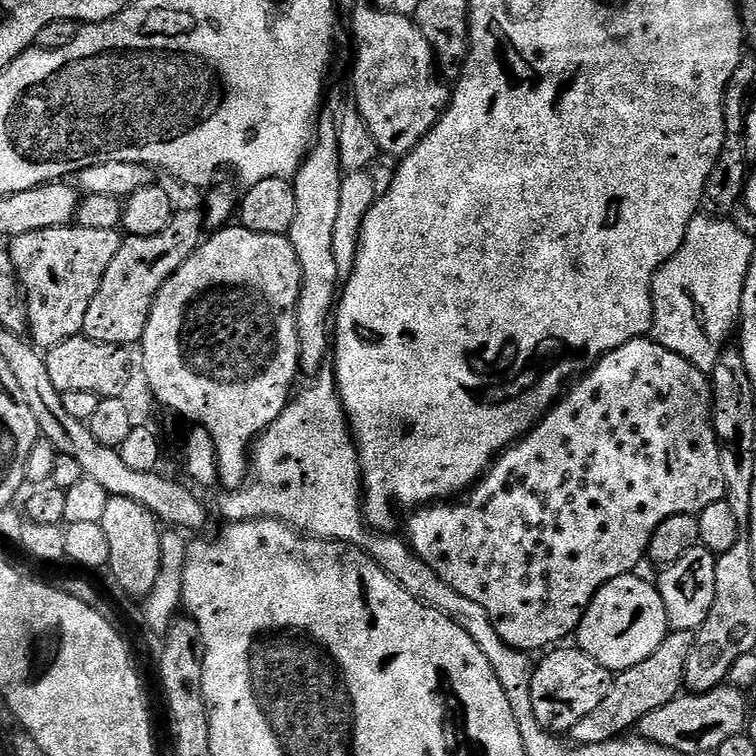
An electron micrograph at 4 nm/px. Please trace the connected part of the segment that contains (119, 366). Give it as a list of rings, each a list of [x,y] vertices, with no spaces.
[[[78,335],[62,342],[58,346],[47,349],[44,361],[46,371],[50,374],[50,382],[59,392],[66,390],[83,390],[98,394],[100,397],[123,397],[128,383],[132,380],[132,356],[123,344],[107,344],[94,342],[86,335]]]

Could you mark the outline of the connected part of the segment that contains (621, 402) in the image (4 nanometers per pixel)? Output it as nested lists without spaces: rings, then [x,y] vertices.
[[[641,338],[639,340],[626,342],[595,361],[595,363],[591,365],[590,370],[585,371],[583,375],[561,395],[560,399],[552,405],[550,411],[548,411],[542,419],[536,421],[532,431],[529,432],[527,436],[520,437],[517,443],[505,448],[499,456],[495,457],[494,463],[489,467],[488,471],[472,485],[470,491],[467,493],[467,496],[469,495],[468,500],[457,499],[455,502],[433,502],[427,506],[417,507],[415,511],[413,511],[416,513],[408,520],[408,536],[406,535],[406,540],[416,556],[422,558],[422,562],[426,562],[426,566],[430,566],[430,570],[434,570],[434,574],[438,574],[438,578],[442,578],[442,582],[446,582],[446,586],[454,586],[454,590],[458,590],[458,594],[463,594],[465,598],[470,598],[470,602],[478,602],[478,606],[482,606],[482,610],[486,610],[486,614],[490,614],[490,622],[494,622],[494,630],[498,630],[502,642],[506,642],[511,648],[515,648],[518,652],[535,654],[539,648],[544,648],[543,650],[551,649],[553,646],[567,641],[564,639],[566,639],[567,636],[569,639],[569,637],[575,633],[577,626],[582,622],[582,614],[586,614],[586,610],[590,606],[594,594],[598,594],[598,590],[603,584],[619,576],[635,573],[637,569],[639,569],[636,567],[639,566],[640,559],[642,561],[645,559],[648,543],[654,534],[654,530],[658,530],[658,526],[662,522],[666,522],[666,518],[677,516],[678,514],[696,516],[702,510],[706,510],[706,506],[710,506],[714,502],[725,499],[725,490],[726,478],[722,478],[720,444],[716,440],[716,432],[712,428],[712,390],[709,377],[705,375],[705,373],[699,372],[694,366],[690,366],[690,362],[686,362],[686,358],[678,358],[678,354],[666,350],[666,346],[657,344],[656,341],[651,338]]]

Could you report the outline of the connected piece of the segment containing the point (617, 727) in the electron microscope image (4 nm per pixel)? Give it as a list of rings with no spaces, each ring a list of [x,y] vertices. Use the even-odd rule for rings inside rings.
[[[669,631],[662,646],[658,646],[658,650],[654,650],[654,654],[646,658],[646,662],[630,666],[630,670],[619,673],[613,679],[610,694],[602,698],[602,706],[598,706],[594,714],[586,714],[586,718],[582,718],[582,722],[578,722],[578,726],[572,728],[571,743],[576,746],[601,744],[606,740],[623,737],[629,730],[635,729],[640,719],[650,714],[650,710],[658,710],[658,706],[666,706],[666,702],[681,695],[684,688],[686,658],[690,658],[690,646],[694,646],[693,633]]]

